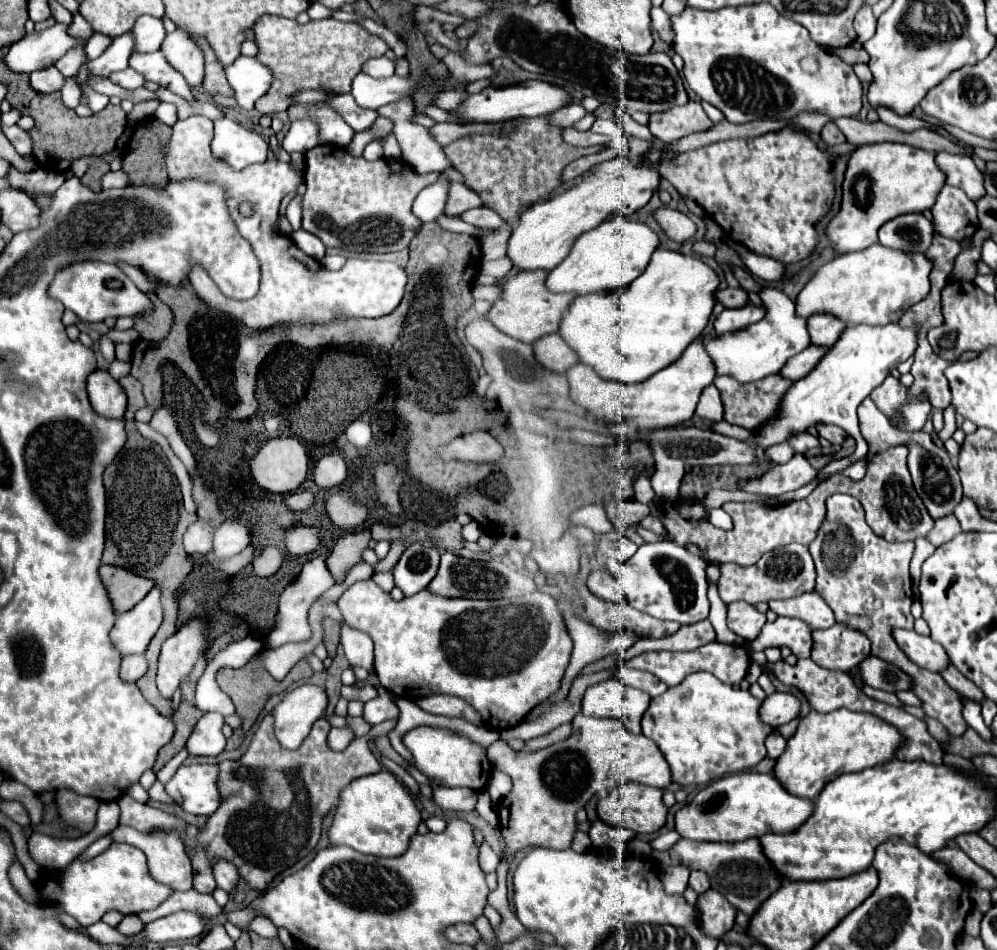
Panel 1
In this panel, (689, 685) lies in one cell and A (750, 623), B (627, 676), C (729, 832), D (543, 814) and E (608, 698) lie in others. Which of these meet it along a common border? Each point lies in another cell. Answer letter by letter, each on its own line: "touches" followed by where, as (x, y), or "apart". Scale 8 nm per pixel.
A: apart
B: touches (660, 694)
C: touches (729, 774)
D: touches (662, 754)
E: touches (643, 714)

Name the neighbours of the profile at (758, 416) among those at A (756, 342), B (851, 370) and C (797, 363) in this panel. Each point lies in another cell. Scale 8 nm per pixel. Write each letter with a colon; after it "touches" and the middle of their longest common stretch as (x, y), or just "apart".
A: touches (747, 382)
B: touches (777, 407)
C: touches (784, 378)

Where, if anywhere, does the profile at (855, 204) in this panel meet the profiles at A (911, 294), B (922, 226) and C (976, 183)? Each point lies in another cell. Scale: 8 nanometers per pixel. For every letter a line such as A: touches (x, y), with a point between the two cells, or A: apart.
A: touches (858, 250)
B: touches (894, 218)
C: touches (939, 169)

